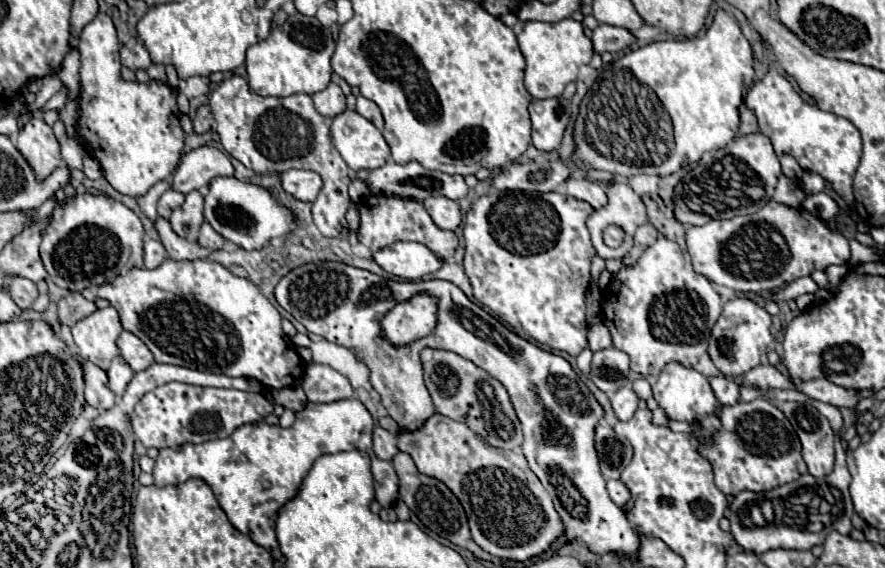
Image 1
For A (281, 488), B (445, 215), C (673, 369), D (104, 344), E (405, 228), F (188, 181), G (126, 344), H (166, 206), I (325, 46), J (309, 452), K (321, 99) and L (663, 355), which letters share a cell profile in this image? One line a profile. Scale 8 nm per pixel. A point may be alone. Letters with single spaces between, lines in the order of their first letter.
A J
B
C
D
E
F
G
H
I
K
L

